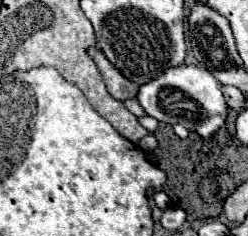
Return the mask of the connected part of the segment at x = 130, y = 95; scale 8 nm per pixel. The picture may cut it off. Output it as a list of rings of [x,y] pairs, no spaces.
[[[89,49],[89,55],[95,59],[97,67],[101,69],[103,73],[103,79],[105,79],[105,85],[109,89],[109,93],[117,99],[117,101],[127,101],[127,99],[135,99],[137,97],[137,87],[125,79],[109,61],[107,57],[99,51],[99,49]]]

